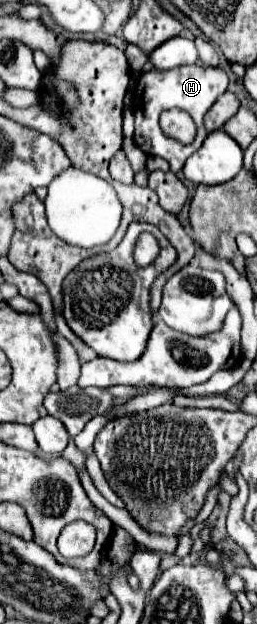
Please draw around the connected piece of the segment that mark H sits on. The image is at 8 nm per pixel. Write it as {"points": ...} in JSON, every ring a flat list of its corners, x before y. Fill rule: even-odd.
{"points":[[197,64,191,66,181,66,181,68,173,68,173,70,149,70,145,72,135,86,135,96,139,100,139,106,133,106,133,116,135,116,135,144,151,156,159,156,165,158,171,166,173,172,179,172,183,168,183,162,199,150,199,146,203,144,207,130,203,126,203,116,205,112,215,104,215,100,227,90,229,78,221,68,203,68],[171,108,179,108,189,112,189,116,193,118,193,122,197,124,197,138,183,146,177,140,169,140,159,126,159,116,163,110,171,110]]}

